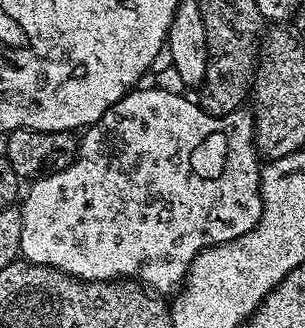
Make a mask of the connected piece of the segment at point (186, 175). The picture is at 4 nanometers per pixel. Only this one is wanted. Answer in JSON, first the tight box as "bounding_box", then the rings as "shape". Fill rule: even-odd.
{"bounding_box":[19,87,262,295],"shape":[[[137,87],[122,99],[118,99],[118,103],[114,103],[114,107],[110,107],[110,111],[102,115],[102,119],[98,119],[83,130],[78,141],[76,158],[72,160],[70,167],[45,177],[37,177],[29,184],[32,185],[29,189],[27,186],[22,204],[19,206],[21,215],[19,256],[23,260],[29,261],[32,265],[48,265],[60,273],[69,273],[80,281],[131,279],[147,287],[153,294],[172,295],[183,286],[184,276],[200,252],[226,243],[230,239],[238,239],[238,235],[246,235],[246,231],[250,231],[258,223],[262,215],[260,198],[262,158],[254,144],[253,114],[247,108],[241,107],[235,109],[230,115],[215,117],[200,108],[195,100],[187,101],[184,93],[171,93],[155,87],[144,88]]]}

